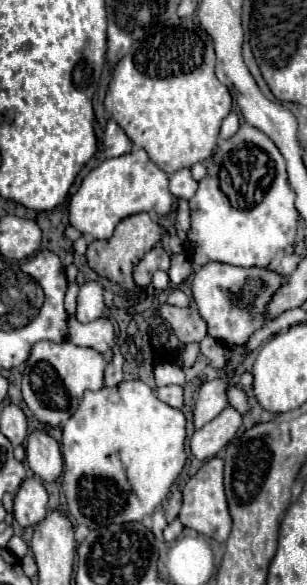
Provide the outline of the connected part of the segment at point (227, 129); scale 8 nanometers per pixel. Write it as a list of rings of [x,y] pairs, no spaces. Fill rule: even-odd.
[[[231,112],[225,120],[223,120],[223,126],[221,126],[221,136],[223,138],[229,138],[229,136],[233,136],[237,130],[239,130],[239,116],[235,114],[235,112]]]

